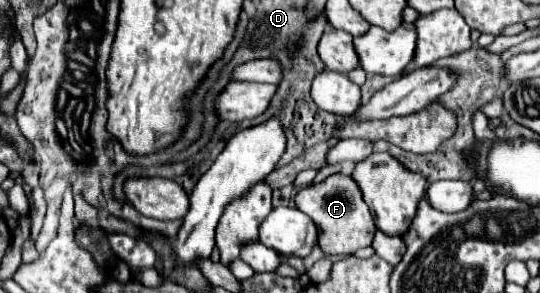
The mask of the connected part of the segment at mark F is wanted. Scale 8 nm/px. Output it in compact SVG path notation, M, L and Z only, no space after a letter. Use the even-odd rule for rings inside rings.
M336 173L330 175L322 183L314 183L310 187L304 187L296 195L296 207L306 213L316 225L318 225L318 245L328 255L352 255L362 247L368 247L374 239L376 225L370 215L368 205L362 199L362 193L354 179L348 175Z

